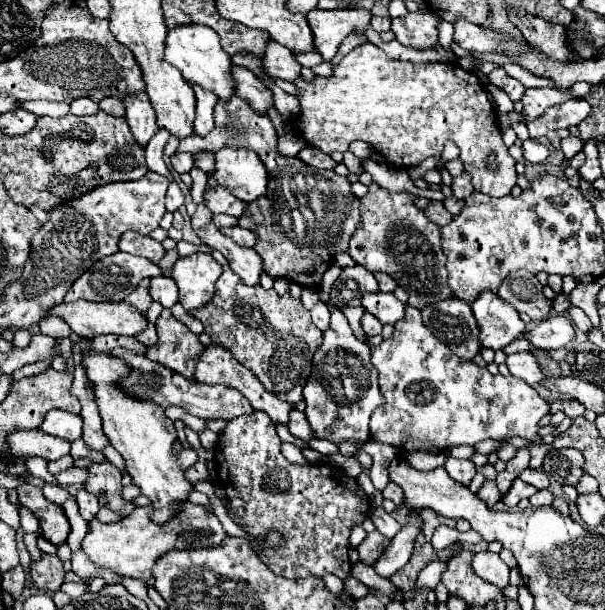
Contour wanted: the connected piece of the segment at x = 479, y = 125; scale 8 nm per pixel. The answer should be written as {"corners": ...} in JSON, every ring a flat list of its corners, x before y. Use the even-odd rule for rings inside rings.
{"corners":[[367,41,357,45,341,59,341,63,333,69,331,79,315,77,313,83,307,83,303,81,303,77,299,77,295,85,301,89,299,131,309,145,321,149,323,153,345,153,353,141,361,139,373,145,391,165,405,169,419,165,429,157,439,157,445,143,453,141,459,147,459,159,463,161,463,167,471,175,471,183,479,193,503,197,509,195,511,189,517,185,517,161,509,155,509,149,503,143,495,109,491,107,479,77,461,69,457,63,405,63,389,59,383,49],[489,151,497,155,499,173,491,173,485,167,485,157]]}

